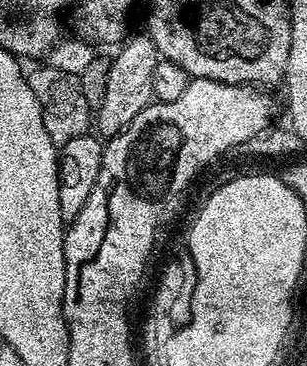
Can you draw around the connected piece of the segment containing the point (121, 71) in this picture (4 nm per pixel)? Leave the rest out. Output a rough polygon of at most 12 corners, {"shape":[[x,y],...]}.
{"shape":[[130,36],[107,71],[96,132],[122,133],[153,101],[159,54]]}

